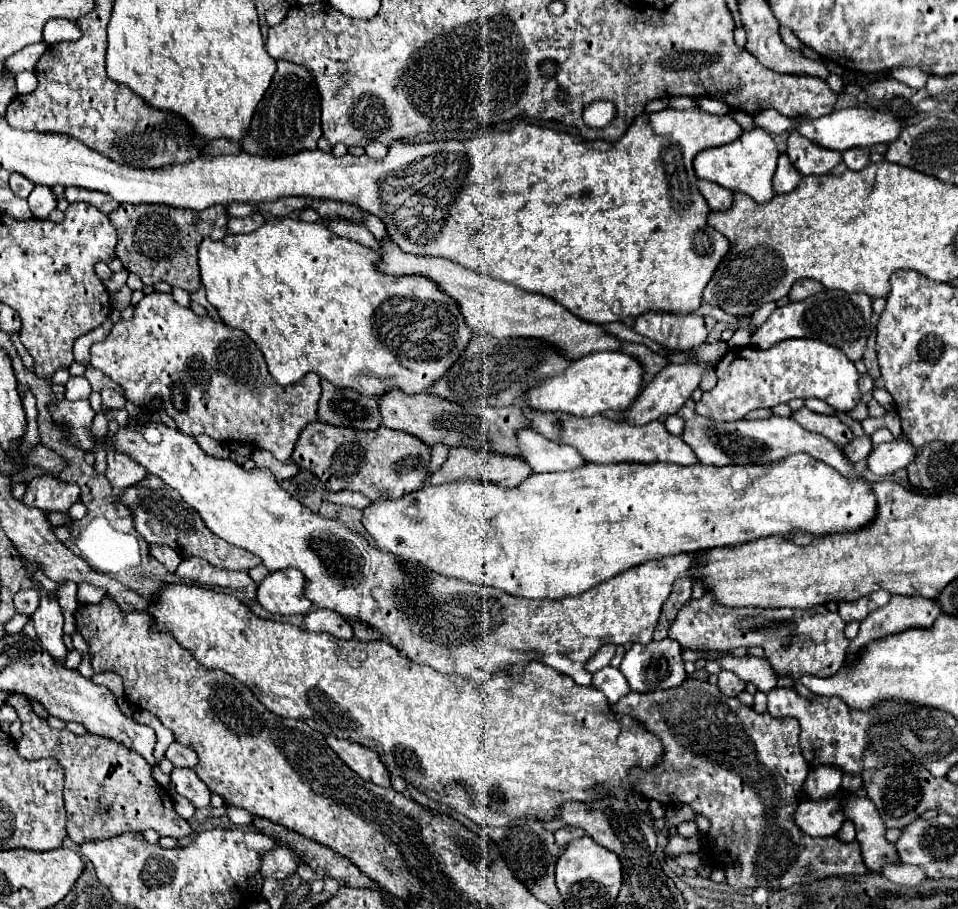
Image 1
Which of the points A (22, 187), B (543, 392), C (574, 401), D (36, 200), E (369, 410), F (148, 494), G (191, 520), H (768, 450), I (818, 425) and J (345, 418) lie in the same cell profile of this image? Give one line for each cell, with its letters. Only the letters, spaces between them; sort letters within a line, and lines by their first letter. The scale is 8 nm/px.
A
B C
D
E J
F G
H
I

